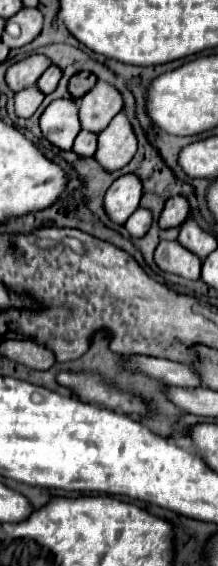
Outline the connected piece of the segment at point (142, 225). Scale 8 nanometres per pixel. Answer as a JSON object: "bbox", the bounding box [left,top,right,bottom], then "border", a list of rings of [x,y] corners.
{"bbox":[125,209,155,237],"border":[[[137,209],[131,217],[129,217],[129,221],[125,223],[125,227],[127,227],[127,231],[133,235],[133,237],[143,237],[147,231],[149,231],[149,227],[151,227],[151,223],[155,221],[155,217],[153,217],[153,213],[149,211],[149,209]]]}

